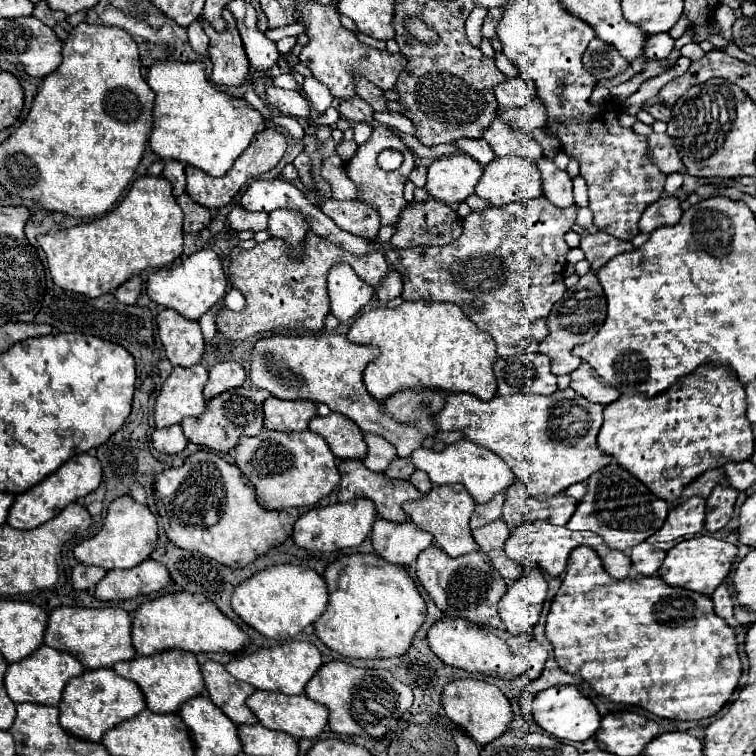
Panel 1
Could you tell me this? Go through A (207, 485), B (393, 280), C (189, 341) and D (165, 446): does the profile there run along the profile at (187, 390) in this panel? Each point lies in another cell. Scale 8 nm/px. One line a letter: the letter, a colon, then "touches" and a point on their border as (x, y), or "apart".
A: apart
B: apart
C: touches (186, 365)
D: touches (168, 426)

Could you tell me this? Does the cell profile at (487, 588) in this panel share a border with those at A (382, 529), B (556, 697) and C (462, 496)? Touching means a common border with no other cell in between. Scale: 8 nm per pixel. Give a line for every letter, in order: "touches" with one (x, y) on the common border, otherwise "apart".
A: touches (420, 552)
B: apart
C: touches (453, 556)

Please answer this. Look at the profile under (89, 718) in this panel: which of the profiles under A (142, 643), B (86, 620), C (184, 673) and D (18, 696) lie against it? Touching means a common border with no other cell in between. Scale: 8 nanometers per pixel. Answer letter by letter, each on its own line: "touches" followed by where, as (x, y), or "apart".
A: apart
B: touches (98, 668)
C: touches (134, 682)
D: touches (66, 684)

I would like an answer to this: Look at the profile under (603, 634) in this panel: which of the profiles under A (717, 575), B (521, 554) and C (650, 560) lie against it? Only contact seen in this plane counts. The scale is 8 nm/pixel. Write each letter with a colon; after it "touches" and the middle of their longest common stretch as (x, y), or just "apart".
A: touches (681, 587)
B: touches (570, 553)
C: touches (649, 576)

